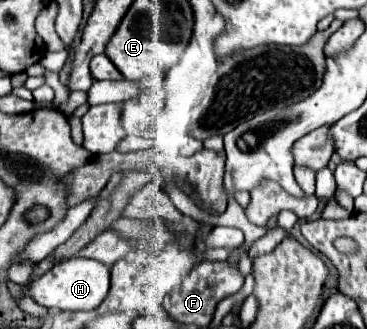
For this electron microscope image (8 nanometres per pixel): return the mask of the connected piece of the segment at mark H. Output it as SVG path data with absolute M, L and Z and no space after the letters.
M89 258L63 260L29 286L29 294L39 306L57 310L93 310L105 300L107 292L109 292L109 268Z

